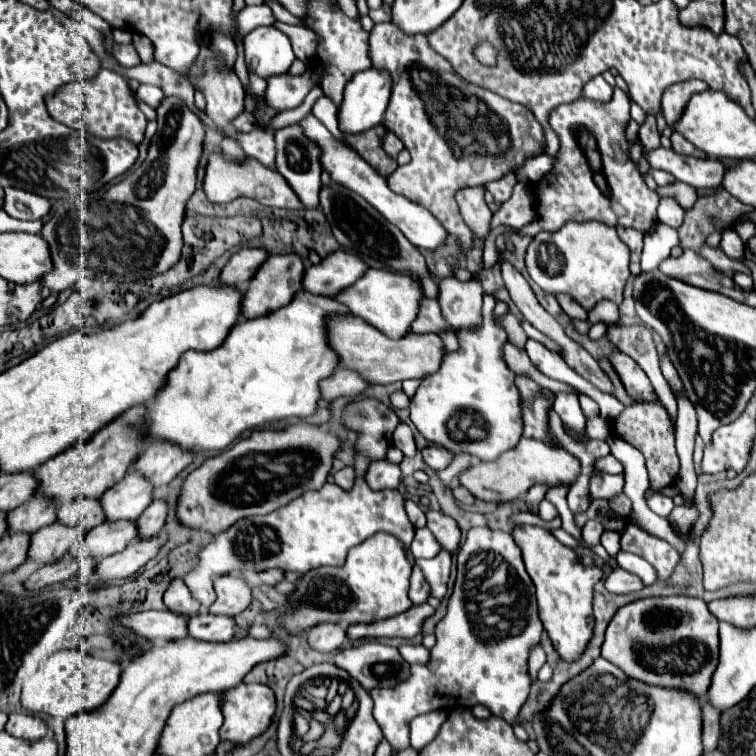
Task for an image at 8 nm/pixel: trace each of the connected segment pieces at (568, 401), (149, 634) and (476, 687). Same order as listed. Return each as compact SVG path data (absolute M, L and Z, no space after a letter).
M556 393L552 407L554 405L556 405L556 413L560 415L562 423L566 423L570 429L574 429L578 433L584 431L586 417L584 417L584 413L580 409L576 393Z
M144 611L136 615L120 617L120 623L130 627L136 635L152 641L152 639L182 639L188 637L188 617L174 611Z
M488 527L470 529L458 553L458 575L454 593L448 601L448 613L436 625L436 645L430 651L430 661L424 665L410 665L410 677L404 683L398 683L396 687L376 687L368 691L374 701L374 719L380 725L384 739L390 743L394 751L406 749L410 721L418 715L448 705L448 697L460 701L462 707L486 705L492 715L514 725L530 693L532 679L528 671L528 657L532 647L540 645L542 631L544 627L538 615L534 583L530 581L524 569L520 547L514 543L512 535L492 531Z

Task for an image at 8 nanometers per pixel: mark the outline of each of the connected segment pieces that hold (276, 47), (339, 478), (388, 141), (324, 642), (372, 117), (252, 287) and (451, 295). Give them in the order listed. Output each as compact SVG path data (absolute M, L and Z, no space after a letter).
M256 27L244 37L246 65L250 73L264 79L288 73L294 57L288 35L276 27Z
M344 467L342 471L338 471L336 475L334 475L334 481L336 481L336 485L338 487L342 487L344 491L350 491L352 489L352 485L354 485L354 469L352 467Z
M388 131L386 135L384 135L384 143L382 143L382 147L384 147L384 151L390 155L390 157L398 157L398 153L404 149L404 143L392 133L392 131Z
M320 623L314 625L308 633L308 643L312 649L320 653L330 653L342 647L346 641L346 627L336 625L336 623Z
M370 67L368 71L360 71L358 75L352 77L352 81L344 91L344 101L338 111L338 127L350 135L350 133L362 133L366 129L380 125L390 101L390 93L392 93L392 77L386 69Z
M286 253L286 255L270 255L264 265L256 271L254 279L250 281L248 289L244 291L244 301L242 301L242 315L246 319L262 317L274 309L280 309L292 301L292 297L302 289L302 277L304 277L304 263L302 257L296 253Z
M444 277L440 281L440 307L442 315L456 329L474 329L482 323L482 287L476 279L466 283Z

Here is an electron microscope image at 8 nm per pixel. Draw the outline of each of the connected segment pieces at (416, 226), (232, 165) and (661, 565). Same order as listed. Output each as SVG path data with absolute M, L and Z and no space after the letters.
M308 113L302 121L298 121L298 125L302 127L304 135L312 143L316 143L320 147L320 151L322 151L320 153L322 171L326 171L332 177L334 183L358 193L360 197L364 197L386 221L396 225L414 247L432 251L432 249L436 249L436 247L440 247L444 243L444 239L448 235L446 235L444 227L440 227L440 223L436 223L436 219L434 219L434 215L430 211L424 211L424 207L420 207L420 205L404 199L402 195L396 195L394 191L390 191L386 179L376 169L372 169L352 147L348 147L344 141L332 137L332 133L312 113Z
M218 149L208 155L206 177L204 177L204 193L206 193L208 201L212 201L212 203L230 203L238 197L248 197L248 199L254 199L254 201L258 201L262 205L268 205L268 207L304 209L304 207L300 207L300 201L296 199L296 193L288 187L286 179L278 171L264 167L254 157L246 157L242 161L232 161Z
M632 523L626 527L622 535L622 549L644 557L656 569L656 575L662 581L668 579L672 569L680 563L680 555L670 543L648 535L646 531L642 531Z

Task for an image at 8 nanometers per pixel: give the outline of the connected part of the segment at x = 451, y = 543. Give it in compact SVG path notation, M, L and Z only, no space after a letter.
M426 511L426 519L428 519L428 529L434 533L438 543L452 553L460 543L458 523L452 517L444 515L442 511Z

